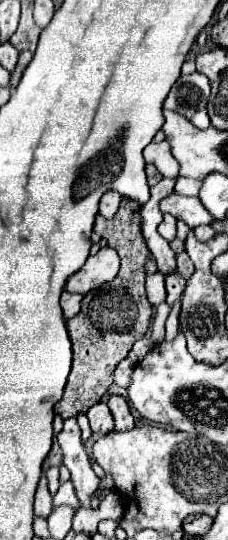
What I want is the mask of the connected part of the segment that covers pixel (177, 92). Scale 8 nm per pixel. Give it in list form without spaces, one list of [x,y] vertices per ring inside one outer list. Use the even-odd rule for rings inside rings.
[[[193,72],[189,76],[181,76],[173,84],[165,100],[165,108],[177,110],[181,116],[191,120],[197,110],[203,110],[207,106],[209,94],[211,94],[211,86],[209,86],[207,76]]]

